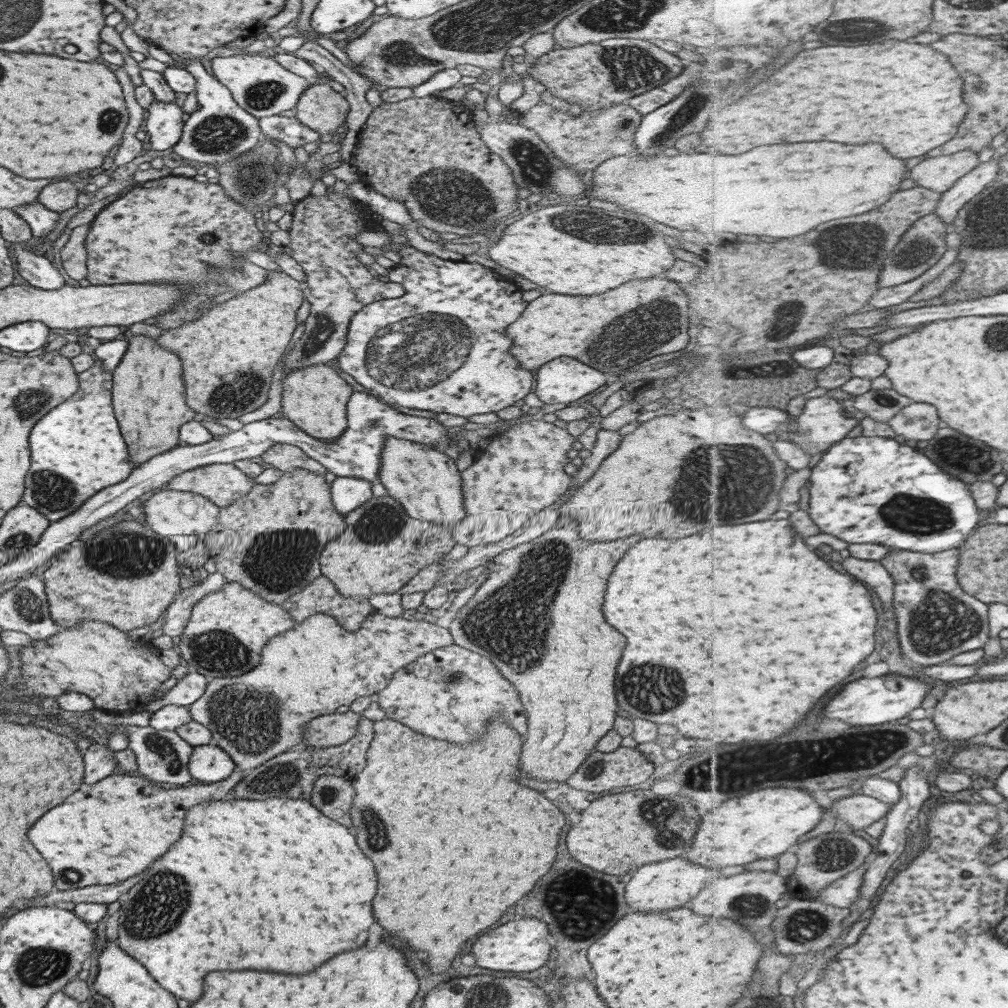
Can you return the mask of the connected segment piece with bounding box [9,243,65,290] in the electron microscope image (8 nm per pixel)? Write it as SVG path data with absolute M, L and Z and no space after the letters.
M10 243L9 246L15 270L28 285L49 290L65 285L57 269L45 257L25 249L22 243Z

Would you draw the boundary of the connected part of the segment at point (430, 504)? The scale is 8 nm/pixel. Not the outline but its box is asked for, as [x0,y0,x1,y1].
[377,438,465,530]

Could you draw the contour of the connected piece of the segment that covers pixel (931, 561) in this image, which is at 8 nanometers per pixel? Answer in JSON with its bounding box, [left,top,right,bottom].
[881,548,989,666]

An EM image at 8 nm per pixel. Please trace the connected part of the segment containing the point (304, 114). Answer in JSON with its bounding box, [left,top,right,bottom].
[294,82,348,139]

